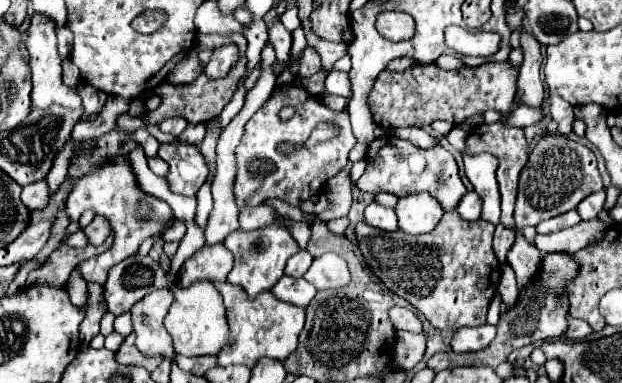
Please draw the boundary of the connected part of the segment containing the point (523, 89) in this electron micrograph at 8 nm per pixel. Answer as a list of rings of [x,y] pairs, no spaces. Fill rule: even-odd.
[[[521,30],[521,46],[525,52],[525,60],[519,68],[517,102],[529,108],[539,108],[545,96],[545,88],[541,82],[541,44],[535,38],[531,38],[525,30]]]

